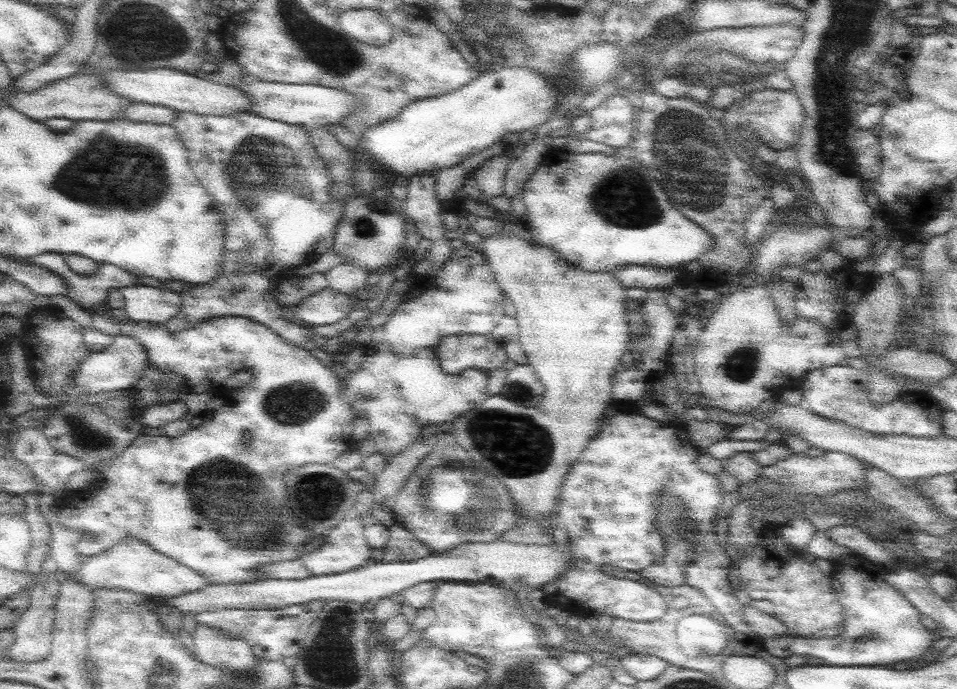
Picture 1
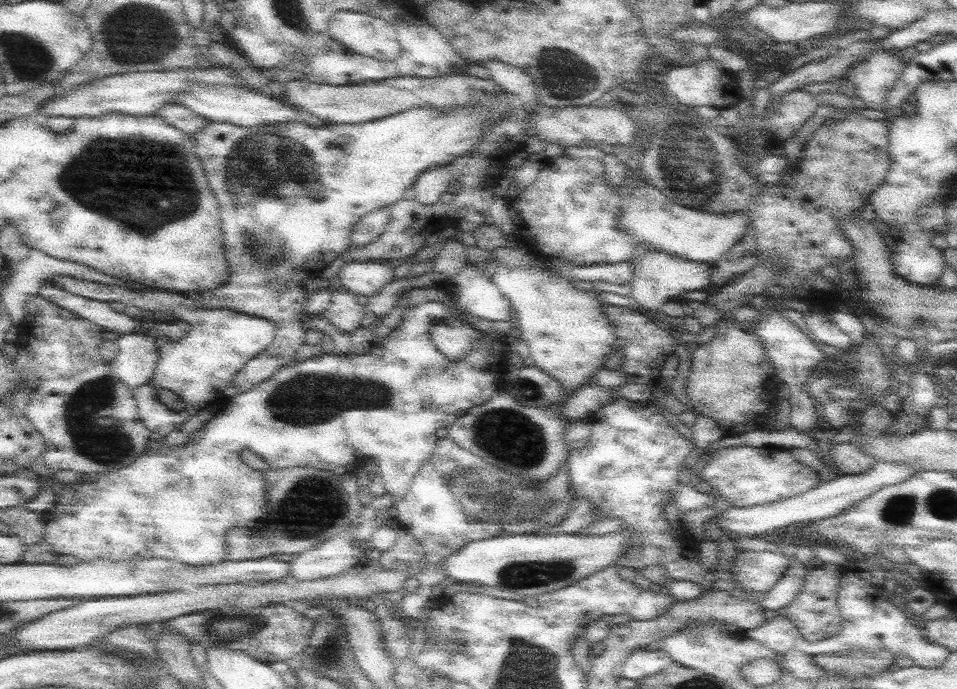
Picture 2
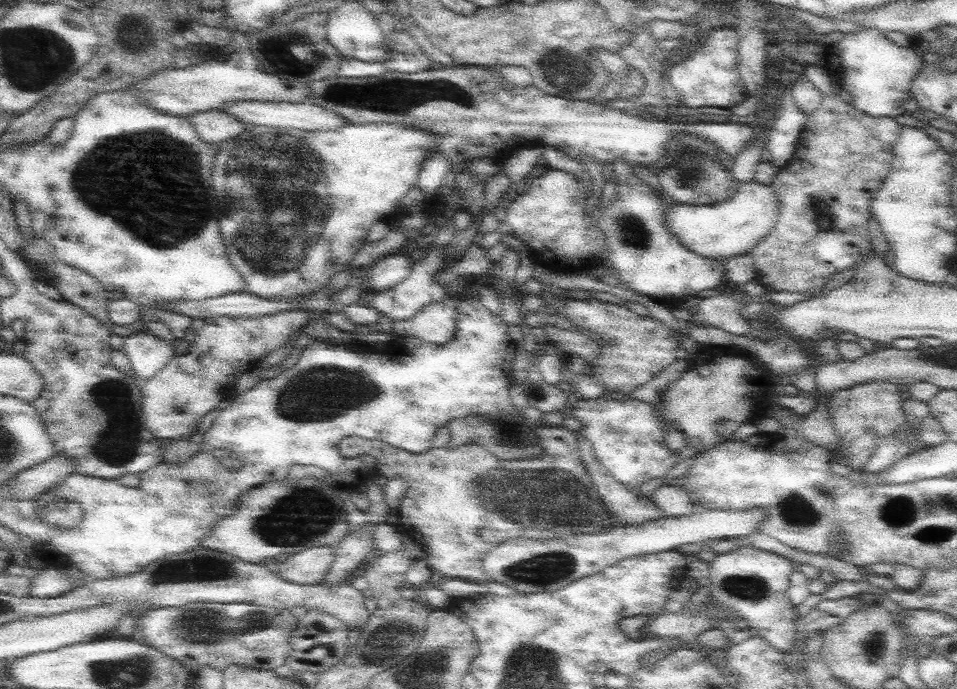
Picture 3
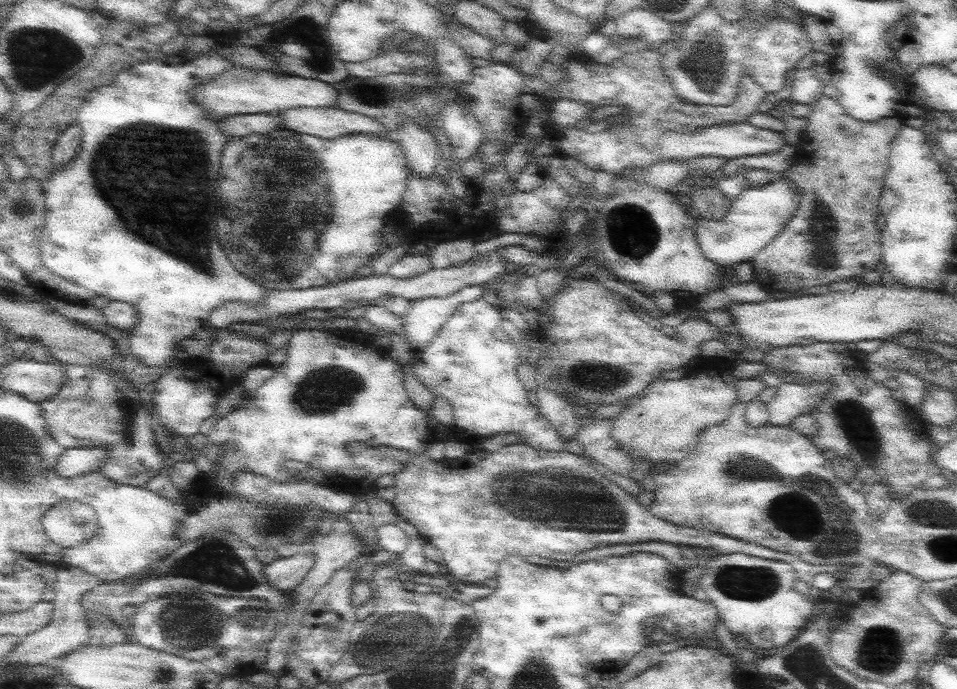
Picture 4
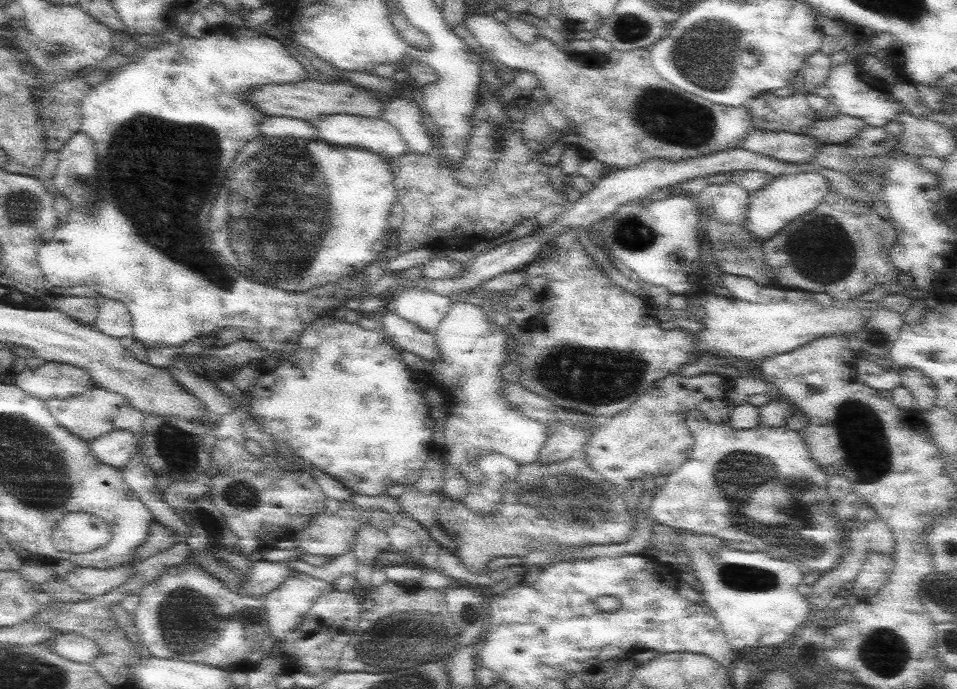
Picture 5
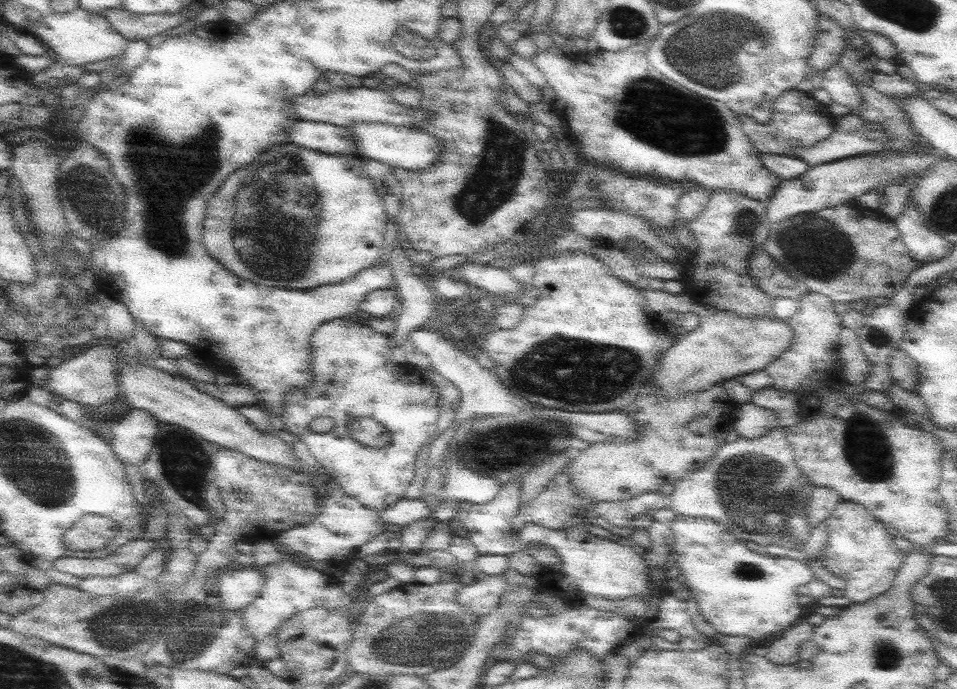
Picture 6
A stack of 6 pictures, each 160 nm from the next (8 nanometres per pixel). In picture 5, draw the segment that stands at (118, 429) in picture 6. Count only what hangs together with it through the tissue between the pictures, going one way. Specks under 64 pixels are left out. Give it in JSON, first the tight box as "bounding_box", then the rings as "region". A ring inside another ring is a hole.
{"bounding_box":[90,429,136,469],"region":[[[118,429],[90,442],[90,452],[102,464],[122,469],[136,453],[136,438],[132,431]]]}

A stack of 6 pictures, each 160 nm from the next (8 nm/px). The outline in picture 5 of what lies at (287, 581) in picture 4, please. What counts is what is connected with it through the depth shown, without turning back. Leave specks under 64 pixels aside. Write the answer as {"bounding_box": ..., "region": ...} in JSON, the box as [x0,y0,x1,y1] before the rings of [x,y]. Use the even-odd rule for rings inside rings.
{"bounding_box":[240,559,296,598],"region":[[[264,559],[254,561],[251,570],[250,578],[246,580],[244,590],[240,591],[240,594],[256,598],[274,592],[276,588],[282,586],[282,582],[286,582],[288,576],[292,576],[296,572],[287,562]]]}

